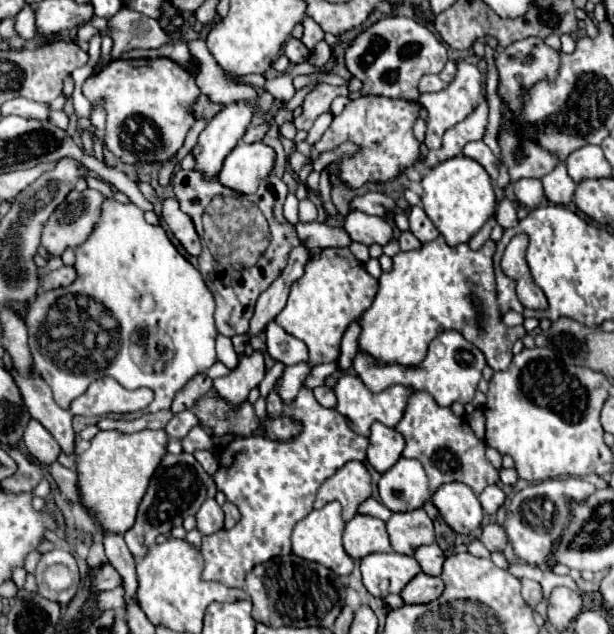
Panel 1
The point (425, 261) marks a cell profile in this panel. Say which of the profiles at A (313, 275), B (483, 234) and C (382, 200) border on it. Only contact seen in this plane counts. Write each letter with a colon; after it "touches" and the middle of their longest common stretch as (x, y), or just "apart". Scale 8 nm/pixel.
A: touches (373, 298)
B: touches (480, 247)
C: apart

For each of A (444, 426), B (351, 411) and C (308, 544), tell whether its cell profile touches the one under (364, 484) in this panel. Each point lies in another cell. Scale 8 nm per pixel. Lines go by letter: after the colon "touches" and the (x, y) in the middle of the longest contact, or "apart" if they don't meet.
A: apart
B: apart
C: touches (338, 504)

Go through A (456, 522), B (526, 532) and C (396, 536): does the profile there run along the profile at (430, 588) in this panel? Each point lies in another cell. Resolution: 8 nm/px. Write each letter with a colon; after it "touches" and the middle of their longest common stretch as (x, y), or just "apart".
A: apart
B: apart
C: apart

